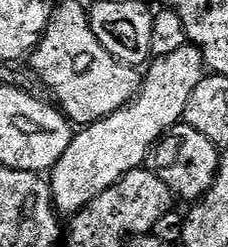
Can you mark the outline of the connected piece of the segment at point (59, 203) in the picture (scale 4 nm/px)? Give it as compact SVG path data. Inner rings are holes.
M190 44L179 48L179 52L171 52L171 56L156 59L144 71L141 88L129 105L95 124L78 129L74 133L67 152L63 152L63 156L53 165L47 178L53 193L53 205L57 207L58 211L62 215L72 216L78 210L82 210L91 200L95 200L95 196L107 192L107 188L111 188L120 178L127 176L127 172L142 169L146 165L151 147L171 127L178 125L184 119L187 100L191 100L191 92L195 92L195 84L199 84L205 69L205 61L196 46Z

